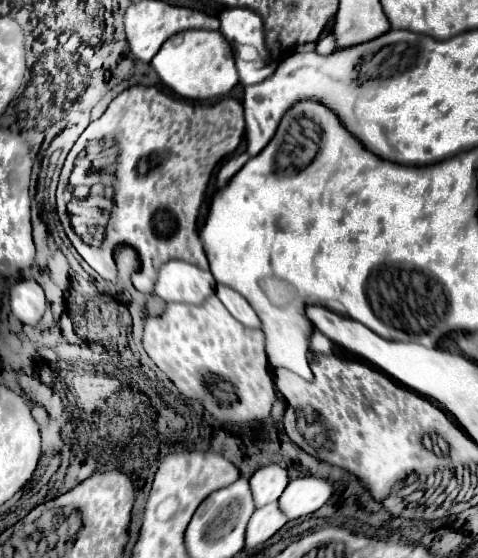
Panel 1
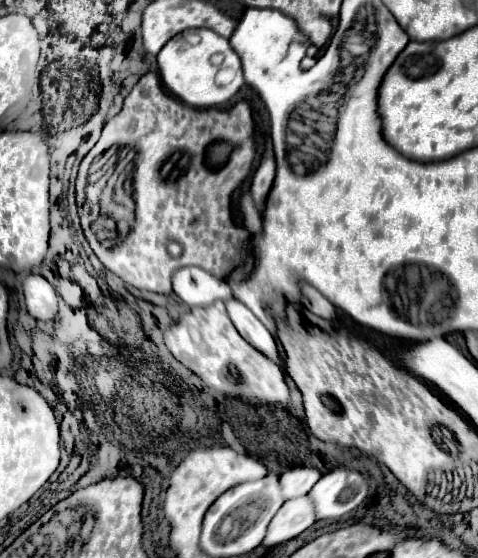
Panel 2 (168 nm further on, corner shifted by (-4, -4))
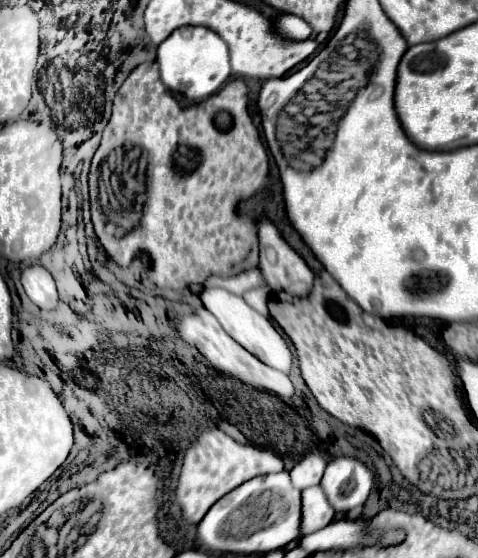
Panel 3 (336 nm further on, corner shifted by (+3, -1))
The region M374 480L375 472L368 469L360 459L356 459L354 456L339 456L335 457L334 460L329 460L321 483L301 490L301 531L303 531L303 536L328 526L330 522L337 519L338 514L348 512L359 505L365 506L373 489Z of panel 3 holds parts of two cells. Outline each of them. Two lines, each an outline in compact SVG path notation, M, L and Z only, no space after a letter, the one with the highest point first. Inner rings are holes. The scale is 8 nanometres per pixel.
M354 456L329 460L320 486L330 505L343 514L365 503L374 486L375 472Z
M320 484L301 490L301 531L303 531L303 536L328 526L330 522L337 519L337 515L337 511L328 502Z

